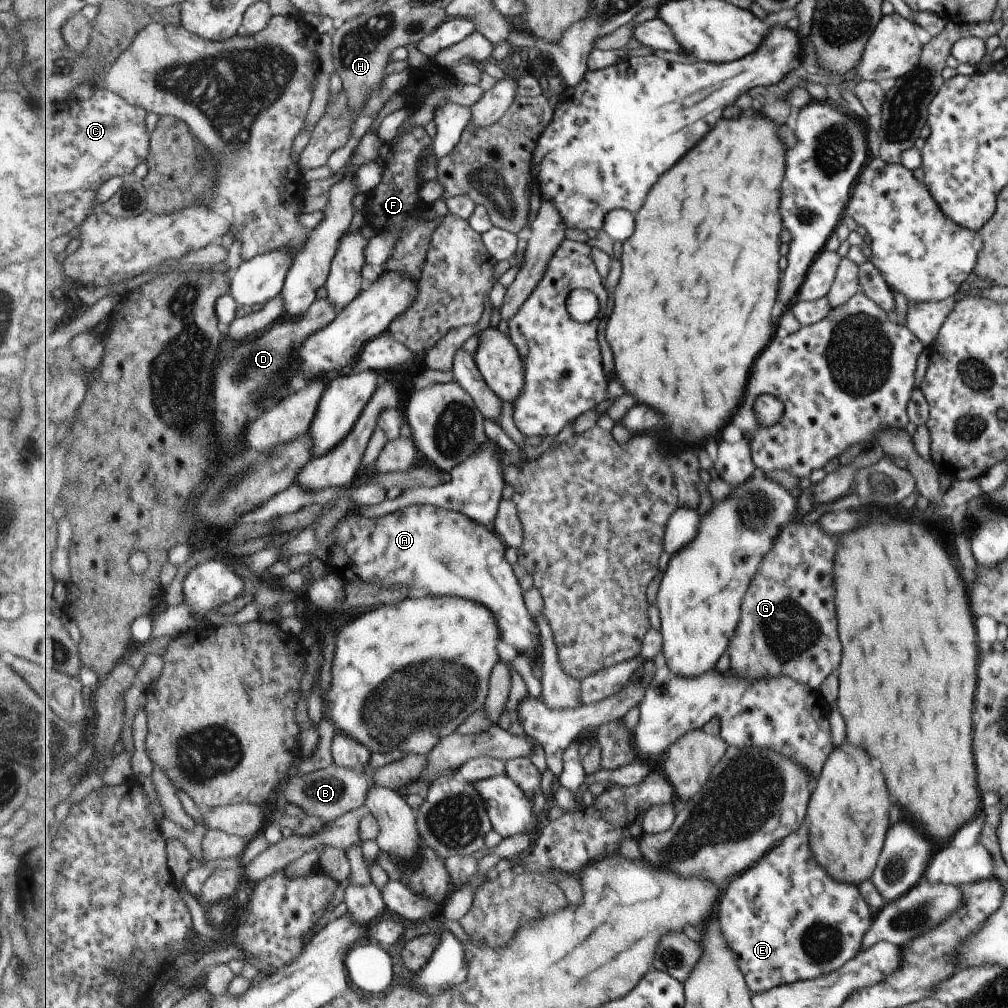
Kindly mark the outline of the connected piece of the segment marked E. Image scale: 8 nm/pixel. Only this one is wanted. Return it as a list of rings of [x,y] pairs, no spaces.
[[[805,824],[785,837],[757,865],[734,878],[735,882],[730,881],[720,897],[719,914],[738,966],[754,993],[811,981],[837,970],[858,953],[862,938],[873,921],[873,914],[857,886],[834,879],[816,861]]]

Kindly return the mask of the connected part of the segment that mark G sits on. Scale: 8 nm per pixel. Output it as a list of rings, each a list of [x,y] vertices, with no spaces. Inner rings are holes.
[[[800,521],[783,528],[776,544],[762,562],[758,574],[747,591],[742,606],[742,618],[730,642],[731,671],[749,680],[787,675],[817,689],[819,684],[837,668],[841,644],[835,632],[833,608],[833,582],[831,562],[837,538],[823,534],[817,523],[807,525]]]

